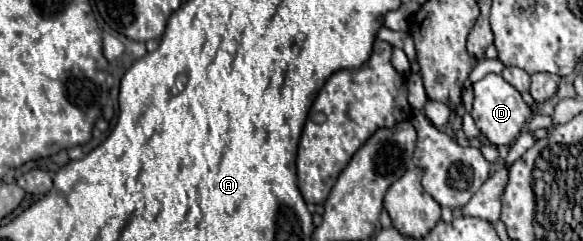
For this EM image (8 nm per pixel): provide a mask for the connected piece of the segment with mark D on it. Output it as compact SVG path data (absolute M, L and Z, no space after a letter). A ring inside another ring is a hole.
M490 73L484 79L480 79L478 83L474 83L474 109L472 109L472 117L476 127L480 129L480 133L496 147L500 145L510 145L522 131L526 119L532 115L530 107L522 101L520 93L508 85L500 75Z

